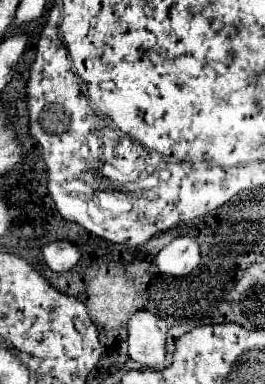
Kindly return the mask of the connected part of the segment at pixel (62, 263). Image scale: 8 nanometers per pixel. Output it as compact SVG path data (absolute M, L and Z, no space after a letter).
M64 240L46 244L42 248L42 256L44 256L44 264L52 272L68 272L80 260L78 248L72 242L64 242Z

